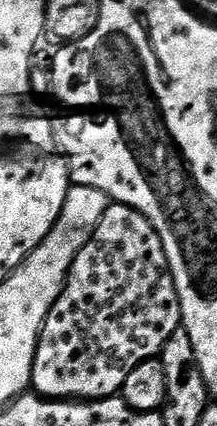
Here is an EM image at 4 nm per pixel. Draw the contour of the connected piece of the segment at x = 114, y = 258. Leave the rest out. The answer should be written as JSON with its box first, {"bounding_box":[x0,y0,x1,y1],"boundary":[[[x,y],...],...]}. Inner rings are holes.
{"bounding_box":[31,202,182,402],"boundary":[[[115,202],[109,203],[106,214],[102,214],[102,222],[98,222],[98,230],[94,230],[90,242],[86,242],[86,246],[82,246],[82,250],[78,250],[78,258],[74,258],[74,266],[70,266],[70,274],[58,302],[54,302],[47,309],[47,313],[48,317],[40,331],[38,346],[34,354],[31,391],[35,395],[43,396],[49,400],[71,400],[73,402],[106,400],[110,396],[117,395],[123,389],[130,370],[134,370],[134,366],[138,366],[142,362],[157,359],[160,351],[166,346],[166,342],[170,342],[172,335],[182,327],[176,283],[172,277],[170,266],[166,262],[166,250],[162,246],[162,238],[158,238],[152,223],[136,208]]]}

